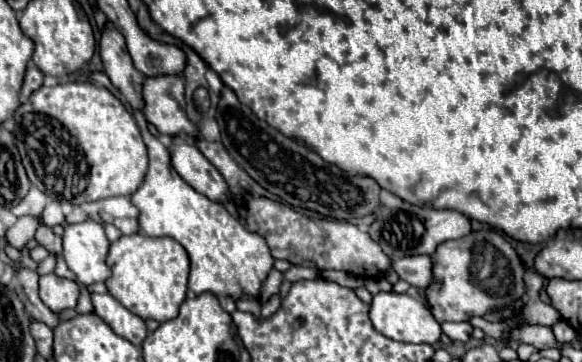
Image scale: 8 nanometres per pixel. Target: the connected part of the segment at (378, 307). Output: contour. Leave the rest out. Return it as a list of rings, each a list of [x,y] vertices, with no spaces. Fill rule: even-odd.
[[[377,293],[371,301],[371,323],[377,333],[403,343],[437,343],[441,337],[441,325],[435,321],[433,313],[415,297],[399,293]]]

